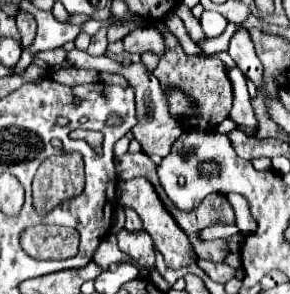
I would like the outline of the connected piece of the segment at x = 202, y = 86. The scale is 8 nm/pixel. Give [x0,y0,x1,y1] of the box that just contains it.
[154,21,232,131]

